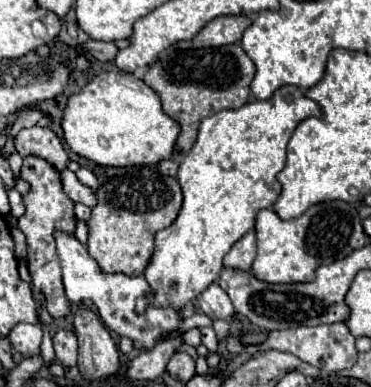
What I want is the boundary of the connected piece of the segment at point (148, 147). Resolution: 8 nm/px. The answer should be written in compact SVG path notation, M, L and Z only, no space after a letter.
M104 71L92 77L80 93L74 93L64 109L64 139L84 159L106 167L156 165L176 155L174 145L180 125L164 113L160 97L132 73Z

